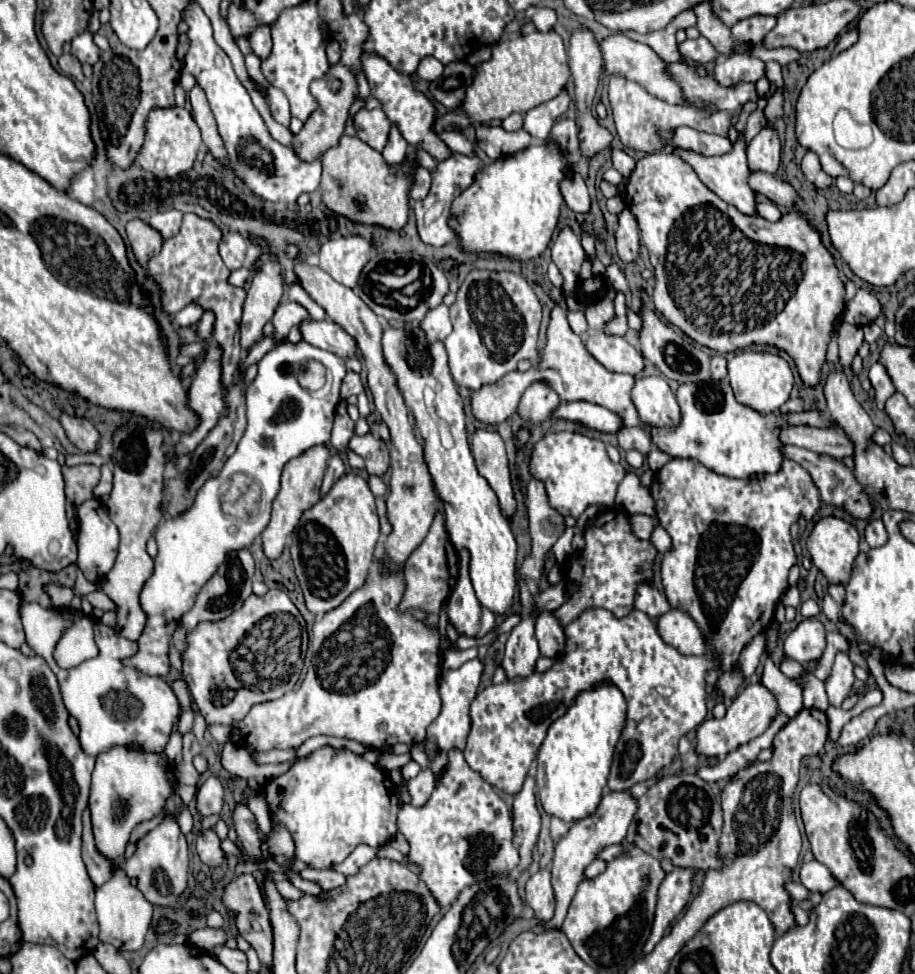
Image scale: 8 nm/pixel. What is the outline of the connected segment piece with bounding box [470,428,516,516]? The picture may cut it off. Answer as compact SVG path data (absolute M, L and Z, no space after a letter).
M478 428L470 436L470 442L472 442L472 452L476 458L478 472L488 480L488 484L496 492L504 514L512 516L516 510L516 500L514 500L506 450L500 434L496 430Z

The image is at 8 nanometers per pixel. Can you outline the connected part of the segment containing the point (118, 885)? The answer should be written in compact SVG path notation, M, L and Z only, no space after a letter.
M118 868L114 876L96 890L96 916L100 924L100 936L106 944L112 944L118 950L140 950L152 922L152 904L136 886L132 886L126 872Z

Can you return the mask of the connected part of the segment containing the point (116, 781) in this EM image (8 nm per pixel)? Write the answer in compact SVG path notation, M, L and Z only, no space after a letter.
M112 746L96 756L96 768L92 772L90 812L96 848L114 860L118 868L124 862L124 850L130 832L136 824L158 816L172 794L172 782L168 778L168 758L164 752L148 752L132 746Z

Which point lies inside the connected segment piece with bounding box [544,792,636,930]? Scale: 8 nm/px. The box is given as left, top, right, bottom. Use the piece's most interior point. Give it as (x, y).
(582, 843)

